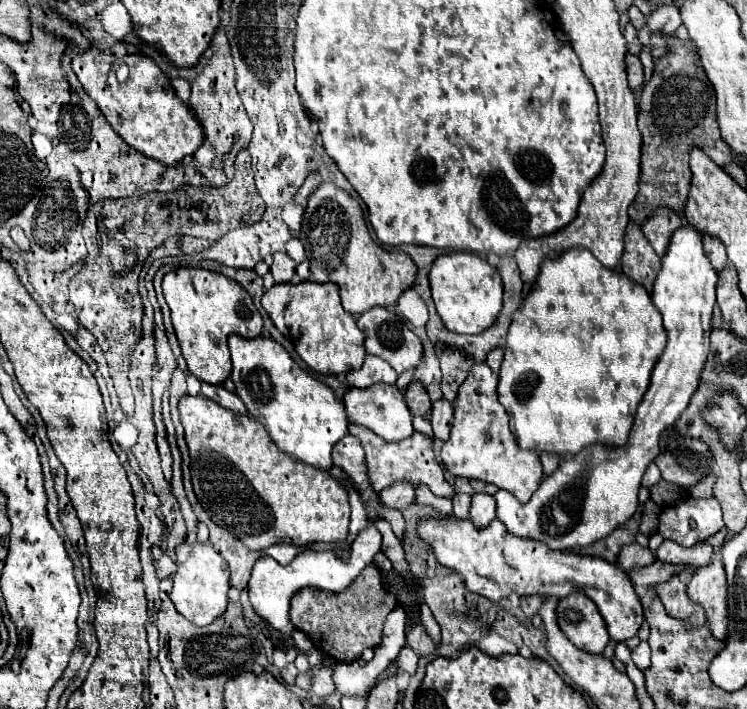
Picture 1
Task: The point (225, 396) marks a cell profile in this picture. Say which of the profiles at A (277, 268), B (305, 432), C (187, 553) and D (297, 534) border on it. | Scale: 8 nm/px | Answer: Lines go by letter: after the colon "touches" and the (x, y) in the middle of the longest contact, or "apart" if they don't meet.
A: apart
B: touches (242, 401)
C: apart
D: touches (222, 405)

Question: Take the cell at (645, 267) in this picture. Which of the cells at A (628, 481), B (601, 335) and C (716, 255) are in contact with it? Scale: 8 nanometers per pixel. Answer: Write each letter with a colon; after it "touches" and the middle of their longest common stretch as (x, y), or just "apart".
A: touches (658, 272)
B: touches (632, 280)
C: apart

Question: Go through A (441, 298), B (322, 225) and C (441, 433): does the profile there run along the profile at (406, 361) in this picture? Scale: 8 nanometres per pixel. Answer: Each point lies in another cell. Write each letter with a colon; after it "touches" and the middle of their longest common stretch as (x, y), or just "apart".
A: apart
B: touches (373, 307)
C: apart

